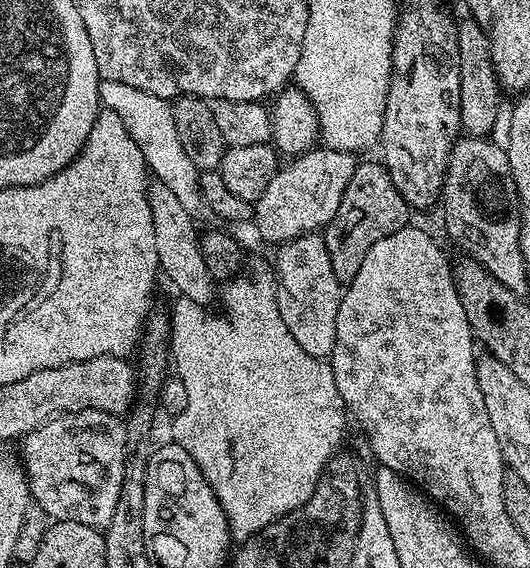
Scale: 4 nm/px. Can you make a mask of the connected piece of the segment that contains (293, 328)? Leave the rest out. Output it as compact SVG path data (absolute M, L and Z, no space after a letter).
M306 234L282 243L276 250L275 285L276 303L280 316L295 337L295 342L308 355L326 359L333 353L335 342L335 319L338 316L343 288L331 268L330 254L324 237Z

